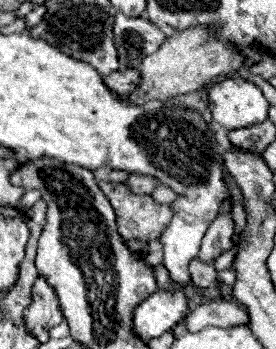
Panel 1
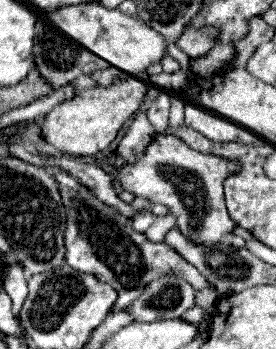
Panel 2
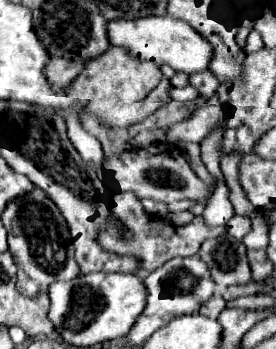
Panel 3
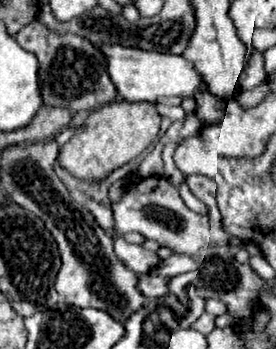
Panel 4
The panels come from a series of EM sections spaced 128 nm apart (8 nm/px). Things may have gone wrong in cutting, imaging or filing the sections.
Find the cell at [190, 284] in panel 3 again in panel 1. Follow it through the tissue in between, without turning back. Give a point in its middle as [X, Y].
[28, 96]

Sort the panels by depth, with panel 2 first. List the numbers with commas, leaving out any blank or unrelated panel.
2, 4, 3, 1

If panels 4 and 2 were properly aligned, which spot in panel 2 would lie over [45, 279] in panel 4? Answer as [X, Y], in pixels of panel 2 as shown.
[47, 244]

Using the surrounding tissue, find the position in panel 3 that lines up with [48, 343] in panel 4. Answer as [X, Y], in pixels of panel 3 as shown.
[60, 309]

